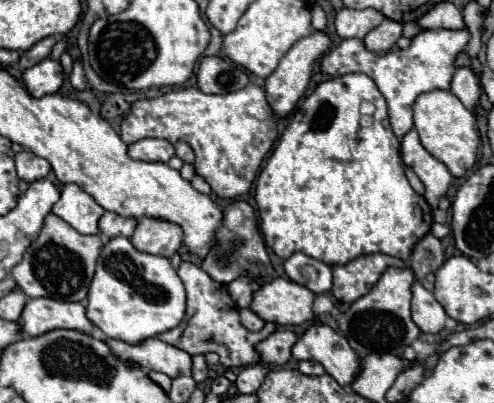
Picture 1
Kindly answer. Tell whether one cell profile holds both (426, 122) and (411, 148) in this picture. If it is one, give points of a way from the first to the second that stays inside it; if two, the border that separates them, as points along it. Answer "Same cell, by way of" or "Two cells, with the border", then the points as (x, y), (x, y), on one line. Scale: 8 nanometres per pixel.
Two cells, with the border (413, 129), (418, 132), (422, 146), (436, 160), (446, 165), (448, 172), (450, 172), (454, 180)

